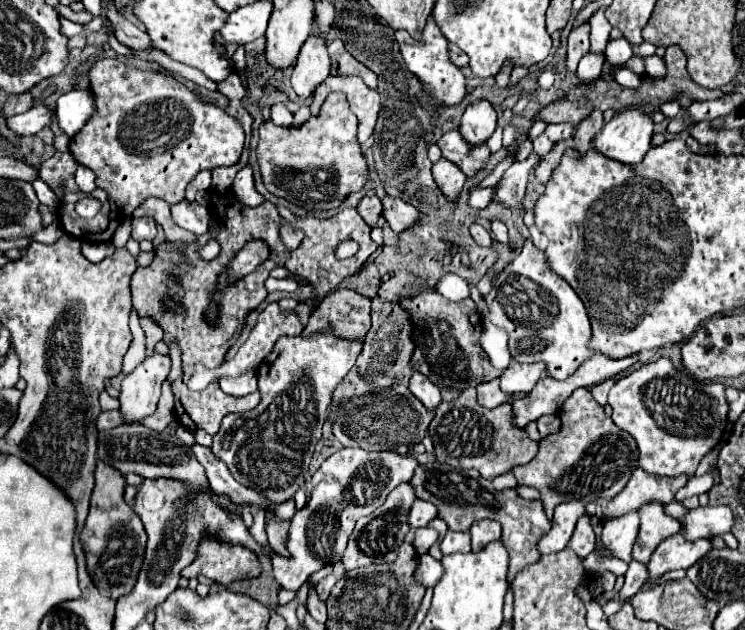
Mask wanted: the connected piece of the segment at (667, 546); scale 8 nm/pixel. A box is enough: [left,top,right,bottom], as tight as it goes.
[646,534,712,584]

